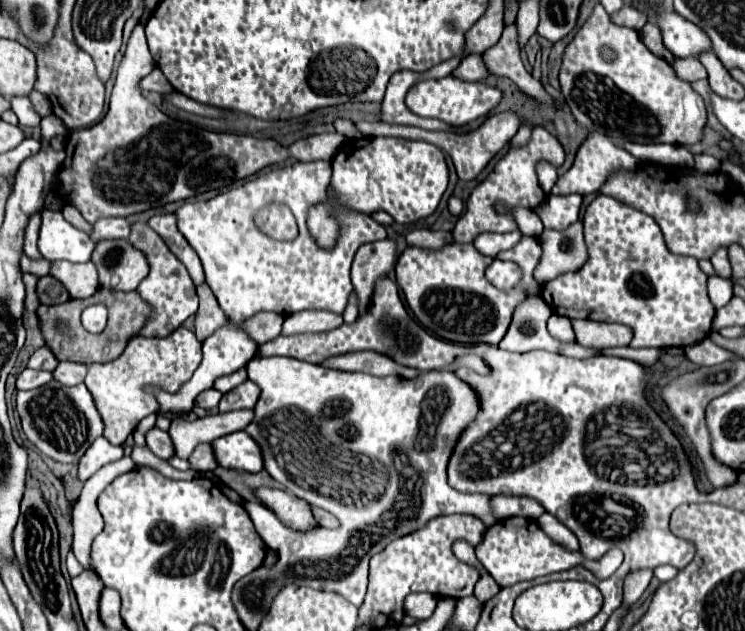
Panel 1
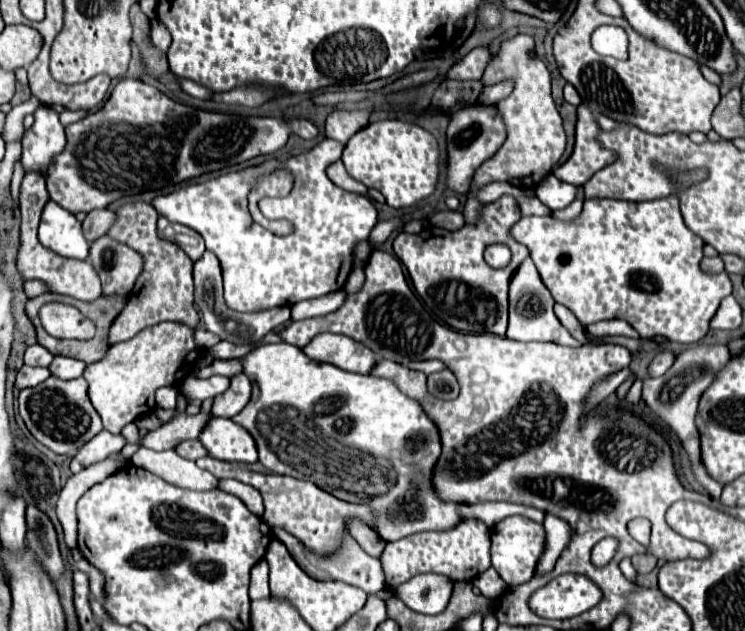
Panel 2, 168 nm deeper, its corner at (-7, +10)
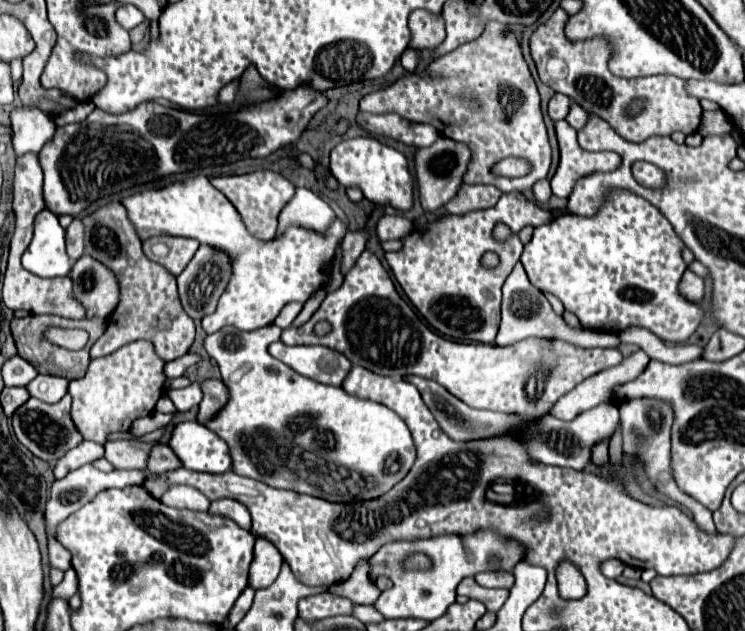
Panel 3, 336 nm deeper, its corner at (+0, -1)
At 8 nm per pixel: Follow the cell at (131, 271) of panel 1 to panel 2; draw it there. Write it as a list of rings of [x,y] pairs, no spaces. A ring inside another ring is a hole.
[[[109,235],[91,243],[89,259],[101,277],[103,295],[129,295],[139,273],[143,271],[141,253],[121,245]]]

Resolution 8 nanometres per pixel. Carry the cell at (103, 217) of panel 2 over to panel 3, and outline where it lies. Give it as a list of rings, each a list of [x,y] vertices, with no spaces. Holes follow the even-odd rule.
[[[74,218],[72,224],[66,228],[66,248],[72,262],[76,262],[84,252],[84,226],[78,218]]]

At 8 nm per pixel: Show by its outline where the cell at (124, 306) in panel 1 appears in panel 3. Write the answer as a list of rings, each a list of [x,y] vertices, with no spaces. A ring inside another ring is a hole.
[[[30,314],[26,318],[14,318],[12,320],[12,336],[14,336],[14,342],[16,342],[16,348],[18,348],[18,356],[28,360],[36,370],[38,374],[50,374],[50,376],[62,376],[66,380],[74,380],[74,378],[82,378],[86,374],[86,368],[90,364],[90,348],[92,344],[104,334],[104,328],[106,328],[106,320],[66,320],[62,316],[36,316],[36,314]],[[52,326],[60,326],[60,328],[84,328],[90,338],[88,338],[88,344],[82,348],[82,350],[66,350],[66,348],[60,348],[52,342],[48,342],[44,338],[44,332]]]

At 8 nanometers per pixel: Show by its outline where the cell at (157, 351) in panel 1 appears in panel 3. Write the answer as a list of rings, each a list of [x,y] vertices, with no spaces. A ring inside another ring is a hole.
[[[132,342],[132,344],[116,350],[114,354],[106,356],[106,358],[92,360],[86,374],[68,384],[68,394],[72,396],[72,412],[70,412],[72,422],[84,440],[104,444],[108,434],[130,430],[130,426],[136,418],[148,416],[154,410],[158,398],[164,394],[164,382],[166,382],[164,362],[156,356],[156,352],[152,352],[152,344]]]

